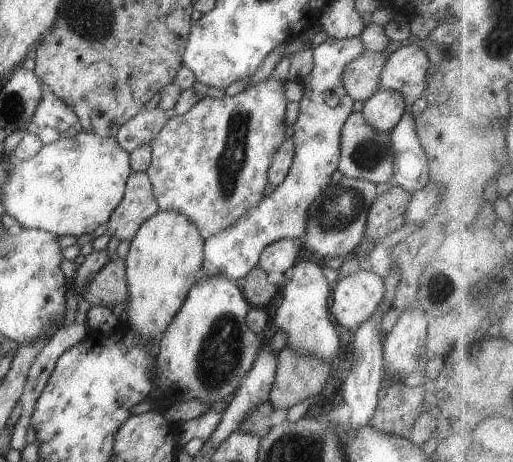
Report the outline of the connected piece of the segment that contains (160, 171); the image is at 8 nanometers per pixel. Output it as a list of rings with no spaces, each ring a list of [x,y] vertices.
[[[268,78],[251,86],[250,88],[243,88],[238,94],[233,96],[221,96],[221,98],[203,98],[200,99],[191,110],[187,111],[185,114],[177,115],[171,120],[168,120],[167,125],[151,140],[151,152],[152,160],[149,169],[146,174],[152,185],[153,198],[159,206],[161,212],[179,212],[183,216],[187,216],[191,220],[191,224],[199,230],[199,234],[203,241],[207,240],[209,236],[214,236],[217,232],[223,232],[225,228],[229,228],[231,224],[235,225],[236,221],[243,217],[249,209],[253,209],[256,205],[259,205],[263,201],[263,192],[268,180],[268,171],[273,159],[273,156],[277,153],[279,146],[283,144],[286,140],[286,108],[287,108],[287,98],[285,95],[285,81],[277,80],[277,78]]]

